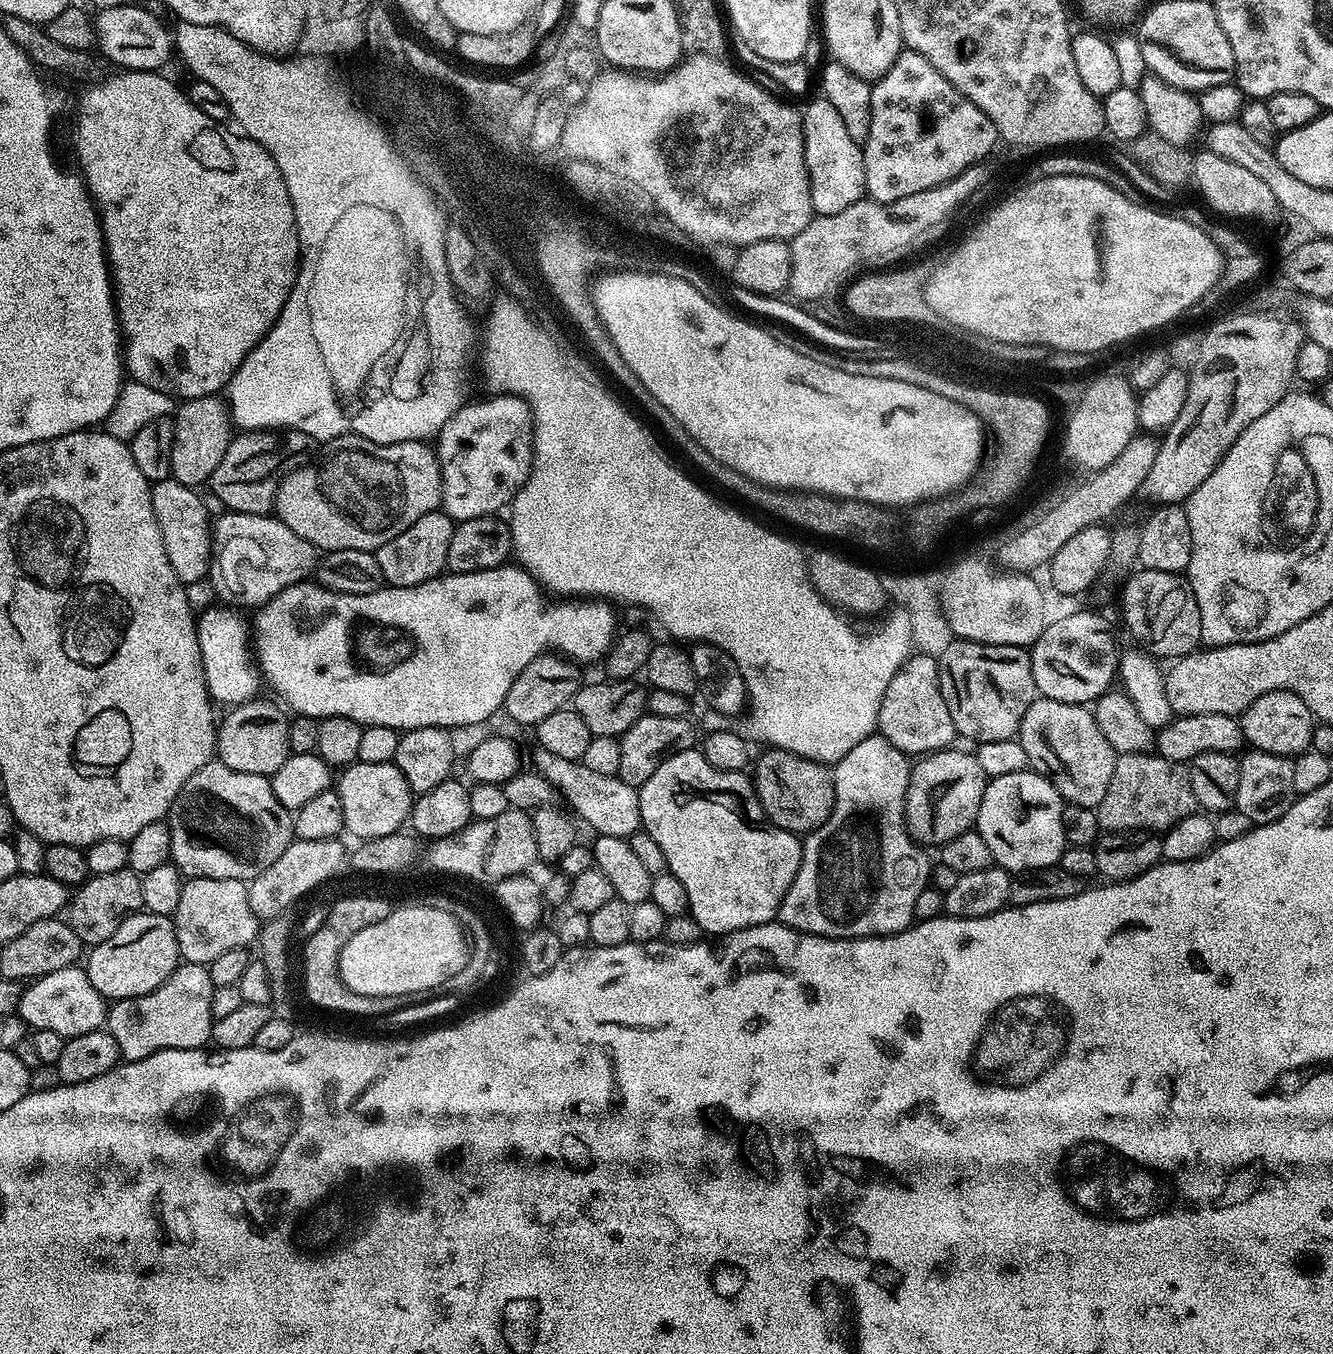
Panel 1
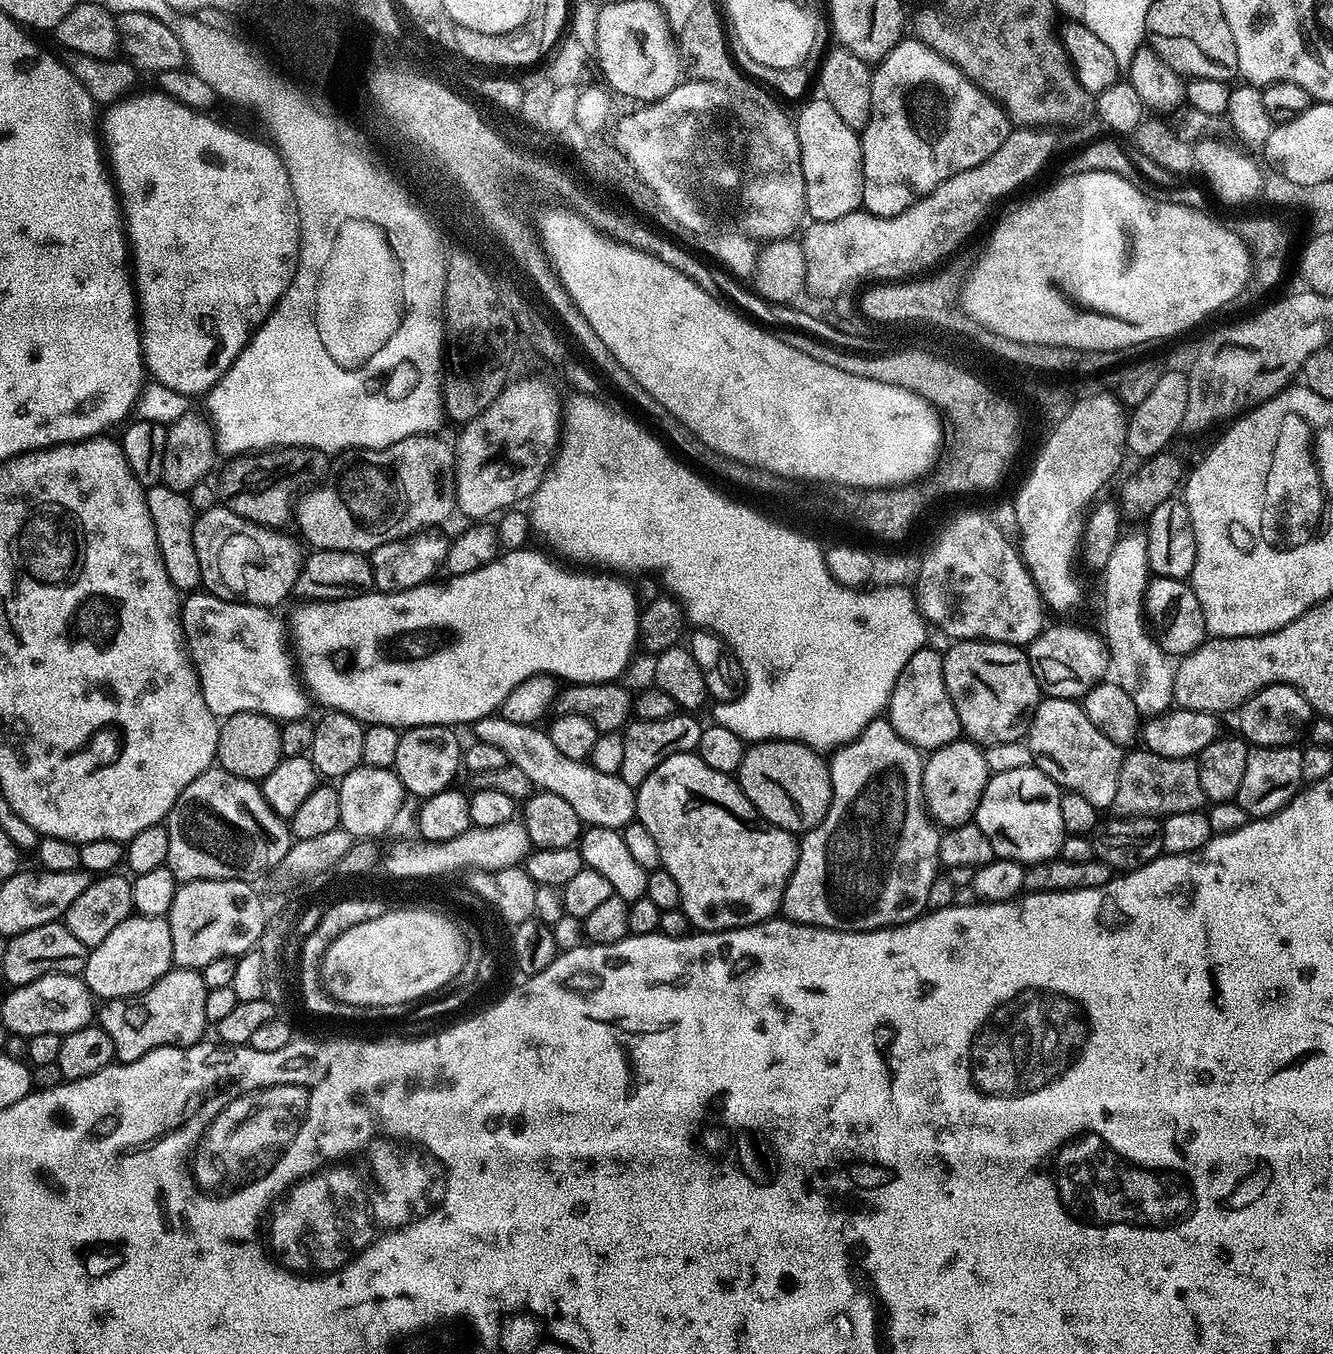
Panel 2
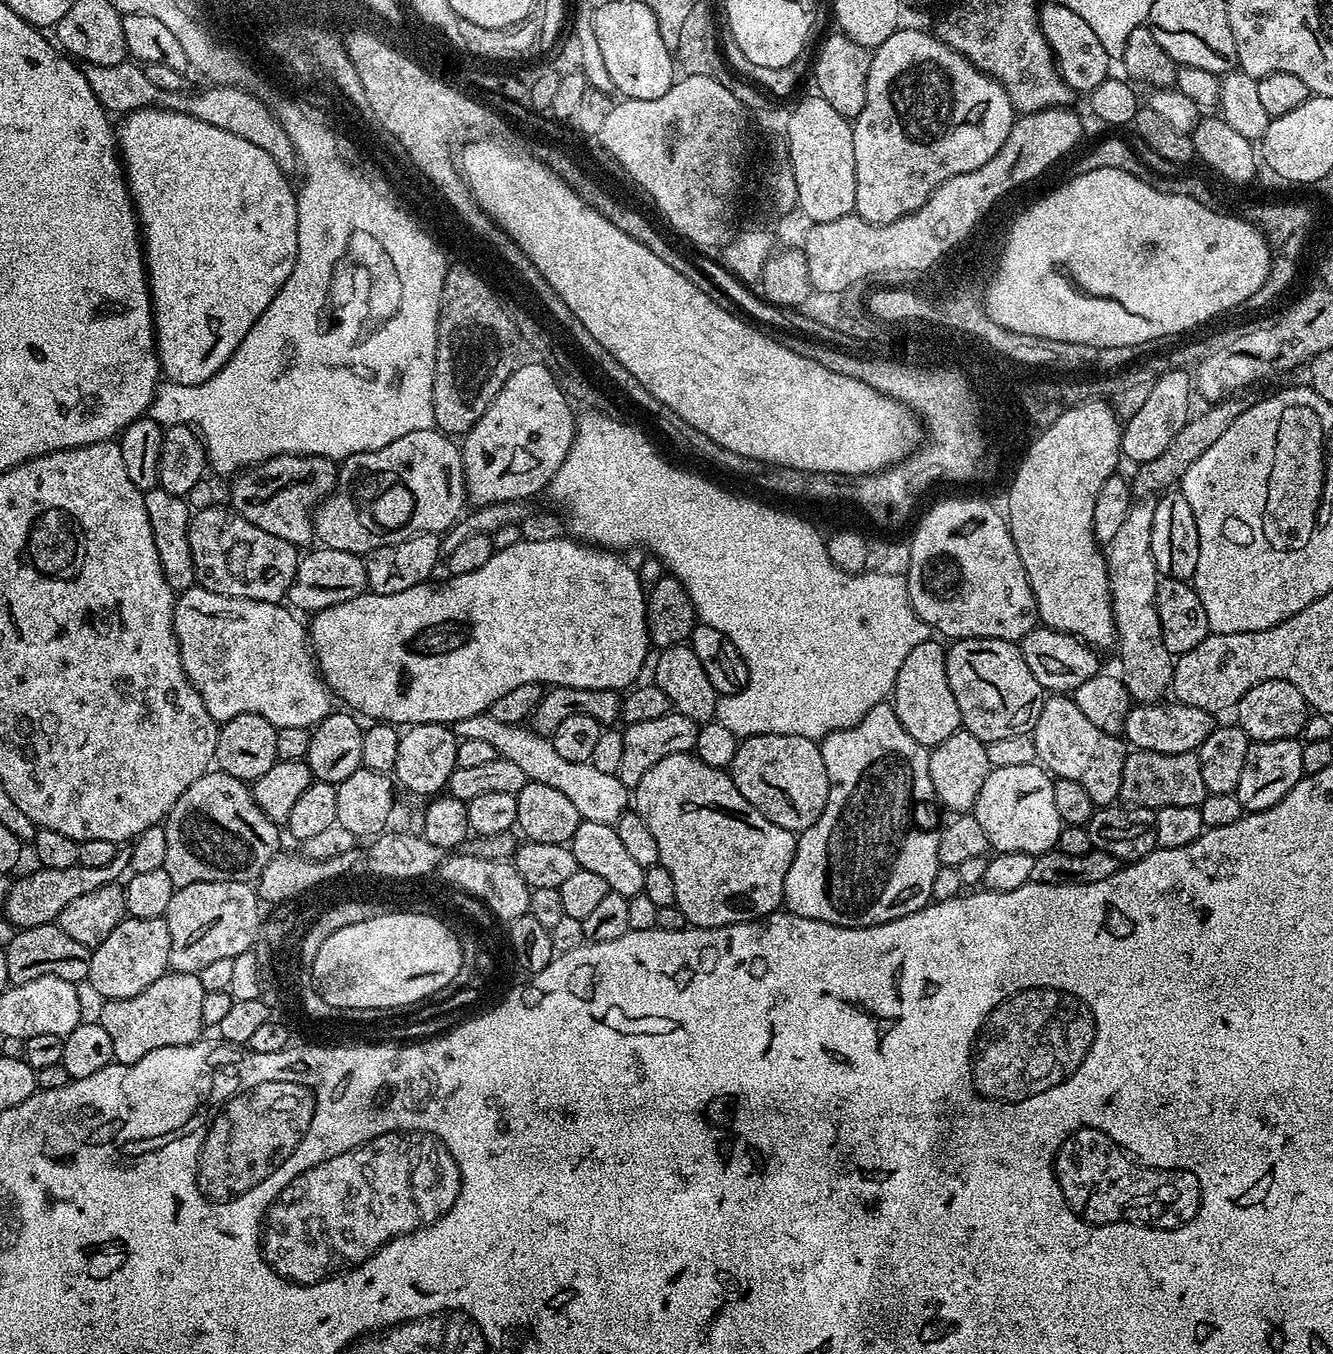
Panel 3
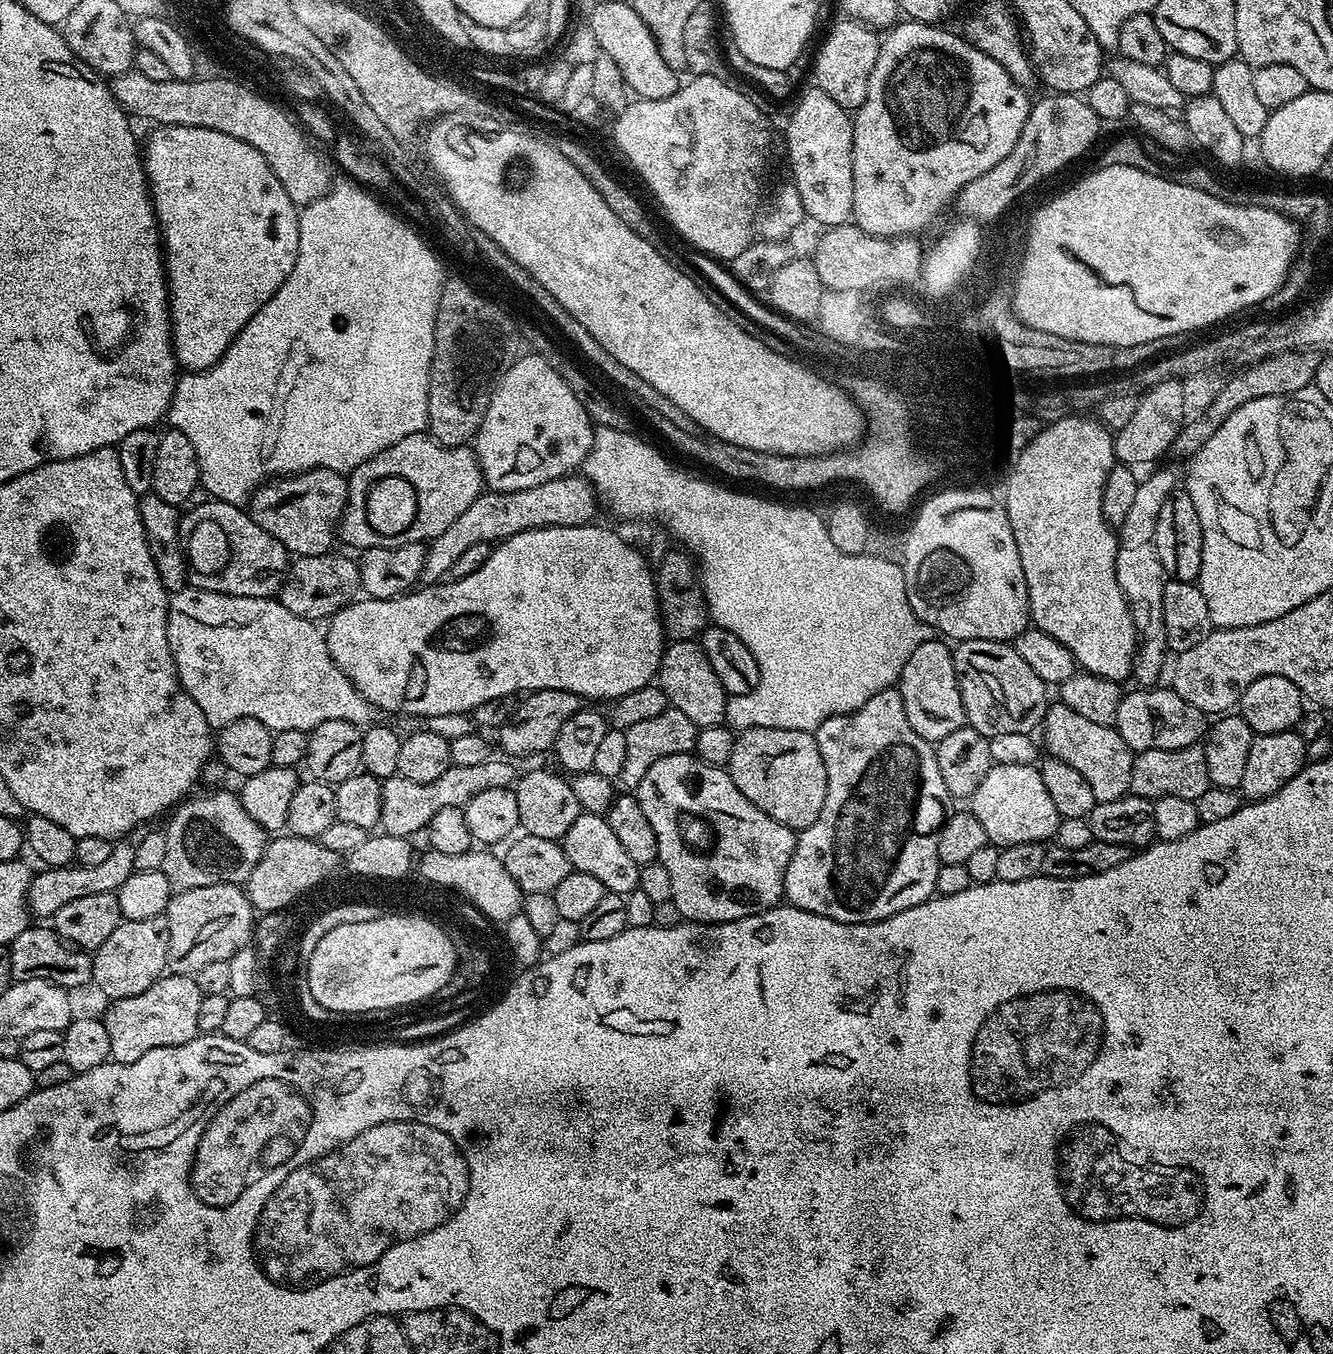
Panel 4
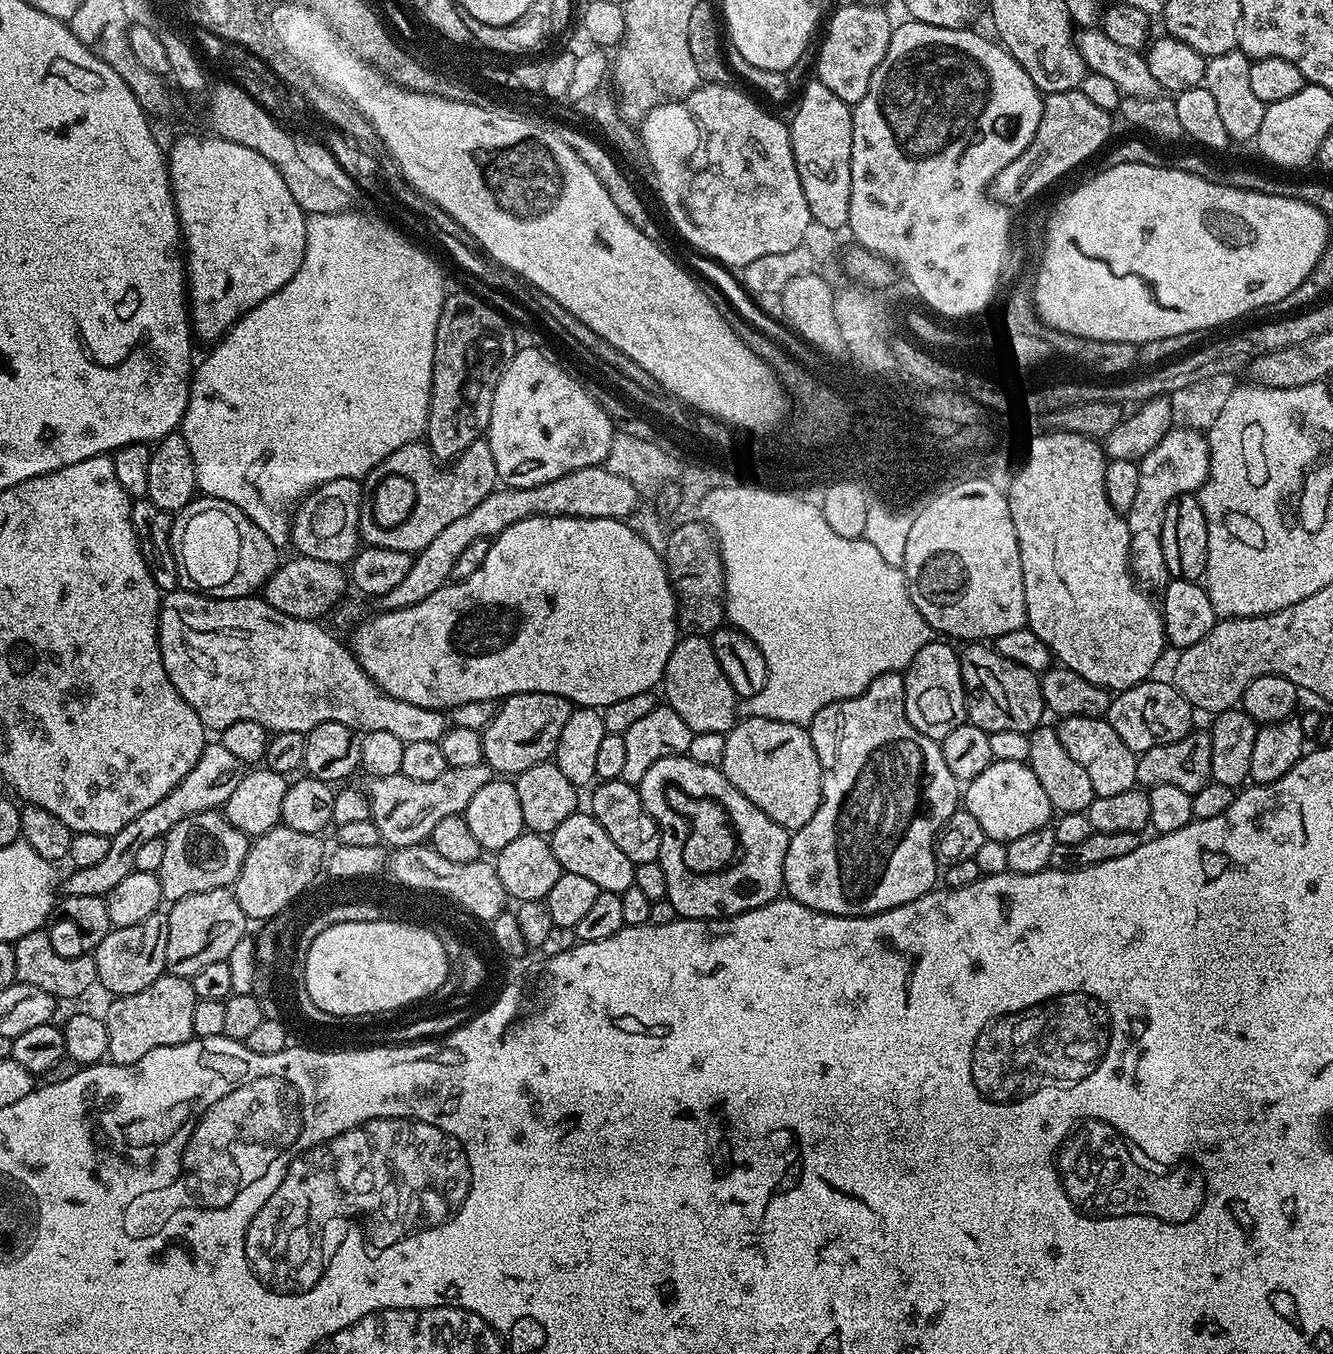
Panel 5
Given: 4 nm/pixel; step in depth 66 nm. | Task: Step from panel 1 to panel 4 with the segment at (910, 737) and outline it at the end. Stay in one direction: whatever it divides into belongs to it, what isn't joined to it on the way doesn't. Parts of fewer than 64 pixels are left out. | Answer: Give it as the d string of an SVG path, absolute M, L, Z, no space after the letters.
M940 638L927 640L918 646L902 667L898 681L902 706L906 706L906 718L910 718L910 726L919 736L933 742L946 738L946 734L966 724L962 694L958 690L958 678L954 670L953 649L947 646Z

